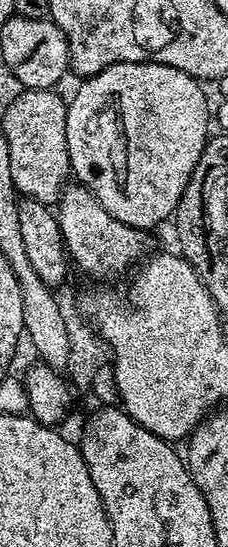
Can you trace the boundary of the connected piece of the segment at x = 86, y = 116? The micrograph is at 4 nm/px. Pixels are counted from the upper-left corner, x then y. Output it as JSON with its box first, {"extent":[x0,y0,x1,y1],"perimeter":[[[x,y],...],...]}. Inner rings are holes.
{"extent":[67,63,211,229],"perimeter":[[[116,63],[103,69],[98,75],[88,76],[82,83],[85,84],[74,93],[73,100],[70,98],[67,103],[67,149],[69,150],[69,166],[75,179],[77,175],[76,182],[80,186],[86,187],[103,205],[103,209],[107,209],[107,213],[111,213],[111,217],[123,221],[123,225],[150,229],[149,227],[155,226],[156,223],[163,222],[168,215],[170,218],[176,212],[179,201],[183,197],[183,189],[187,189],[187,181],[211,135],[211,130],[209,131],[211,107],[209,111],[205,91],[201,88],[204,86],[187,73],[162,63]]]}

